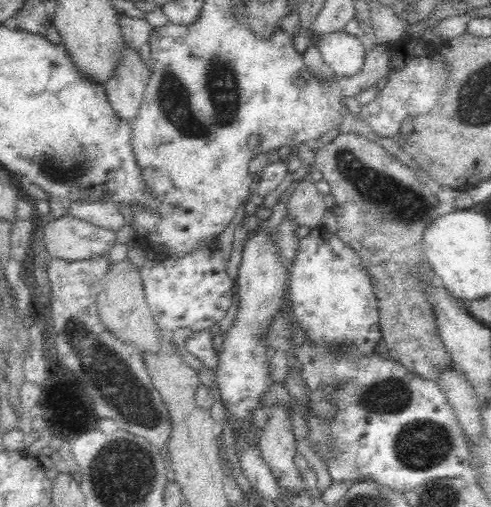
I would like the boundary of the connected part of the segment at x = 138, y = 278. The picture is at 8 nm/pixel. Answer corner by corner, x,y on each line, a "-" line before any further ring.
128,257
115,263
115,265
109,264
107,273
102,279
97,306
102,322
109,329
113,329
115,335
136,343
142,351
155,351
157,349
157,331
160,327
147,302
142,272

